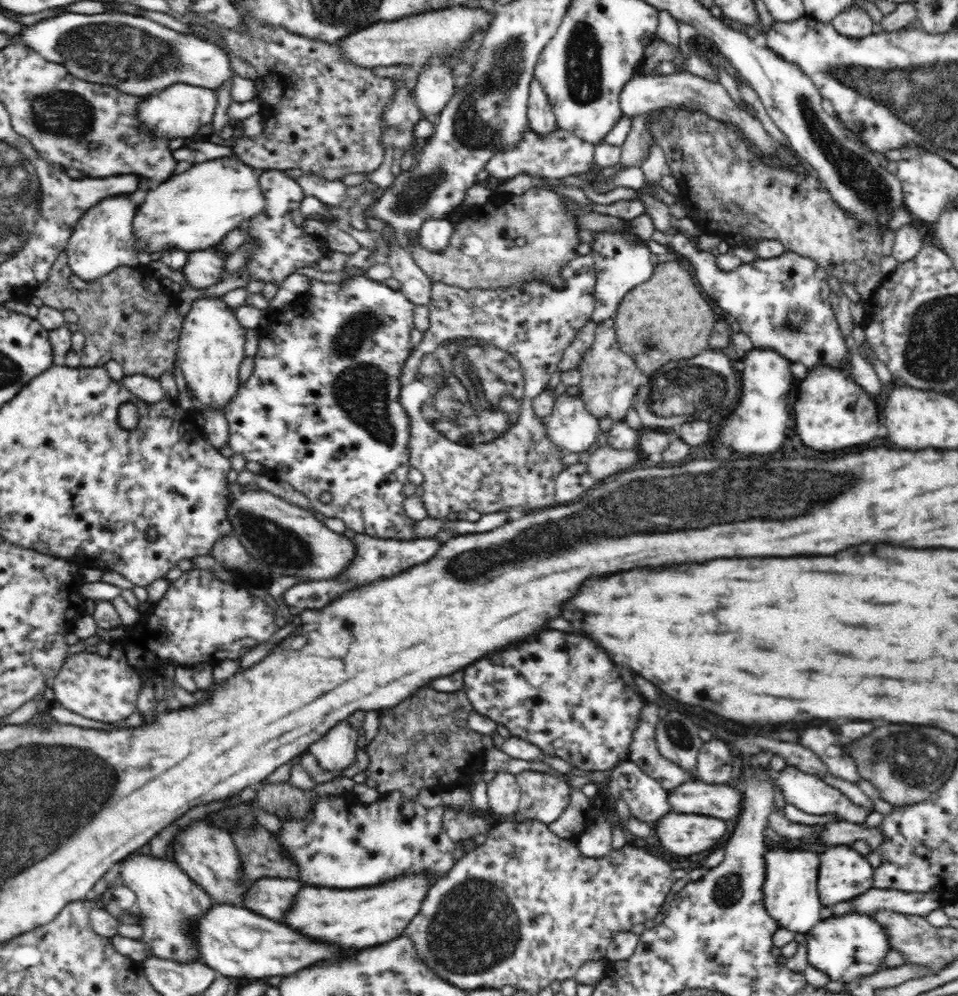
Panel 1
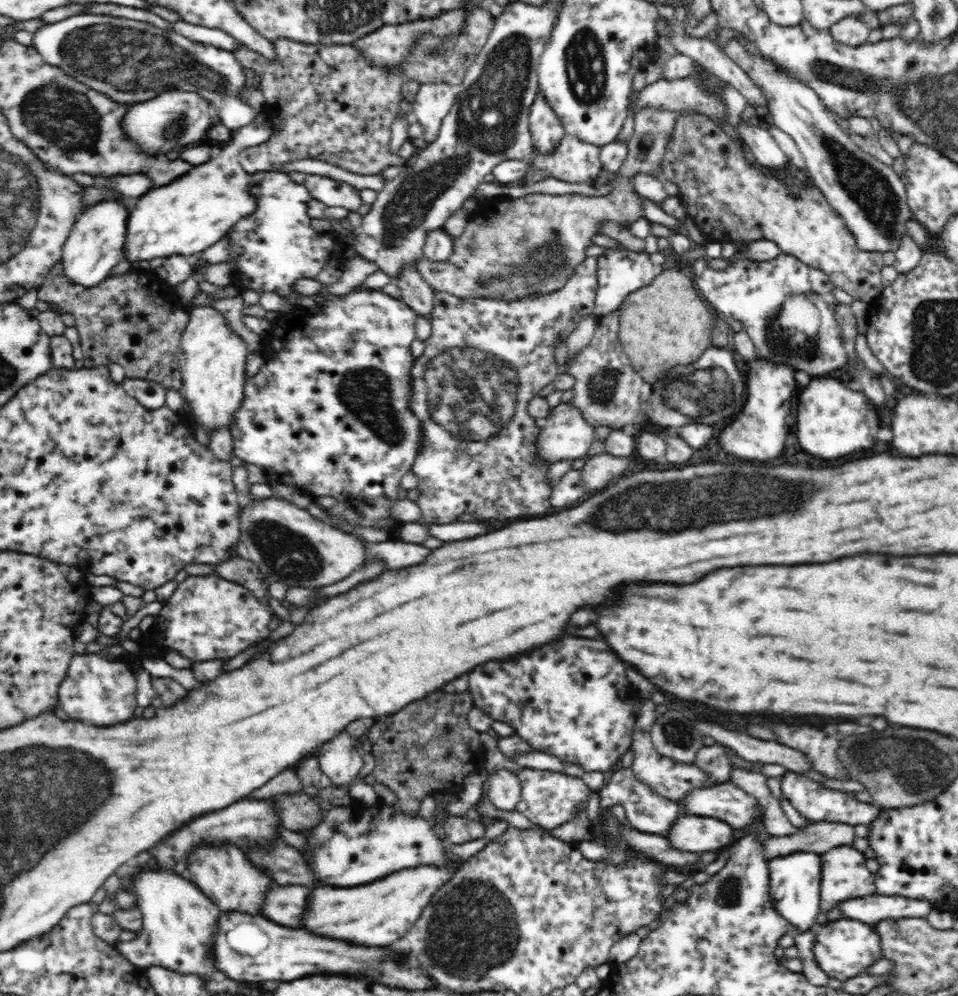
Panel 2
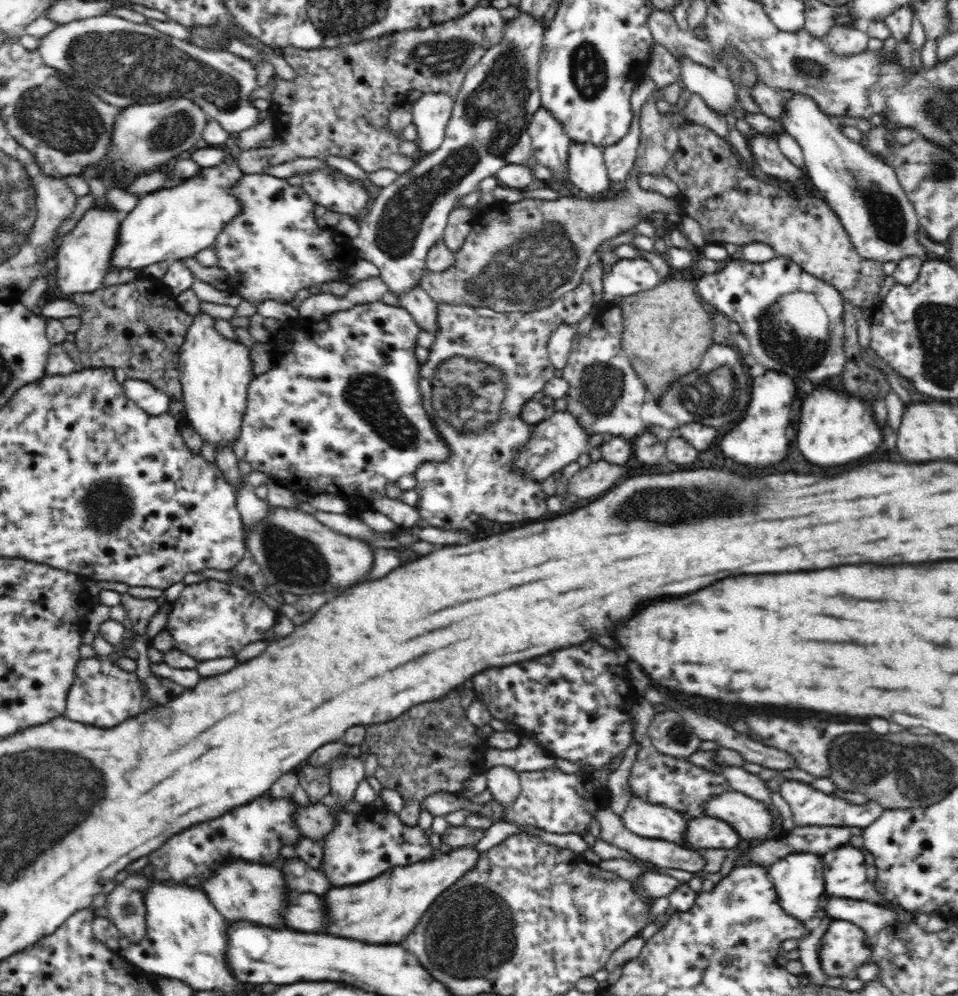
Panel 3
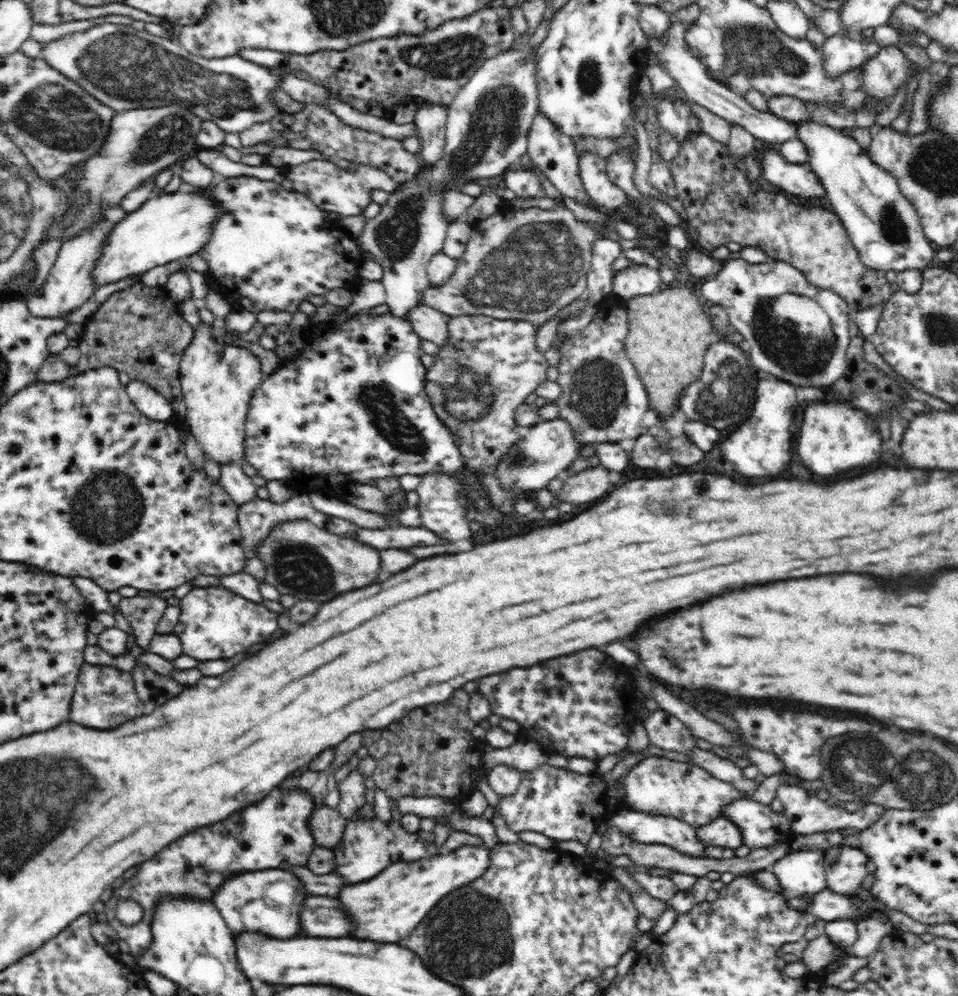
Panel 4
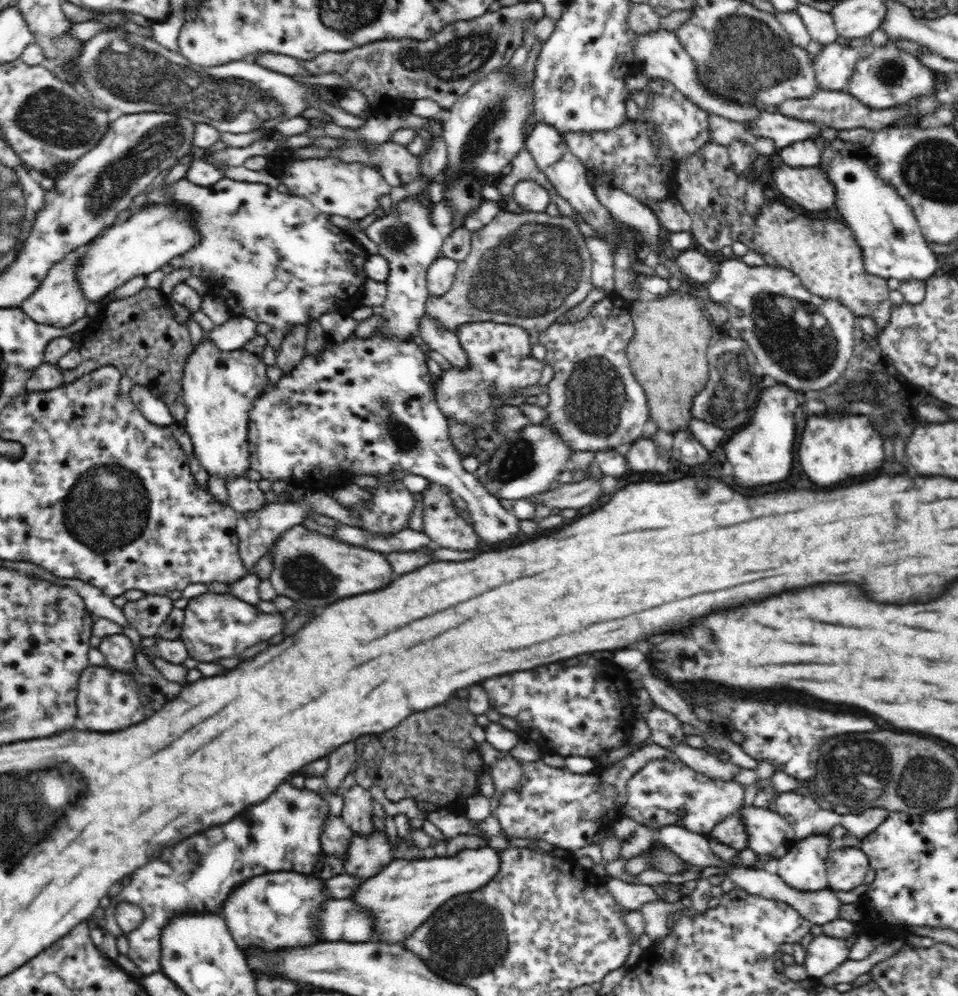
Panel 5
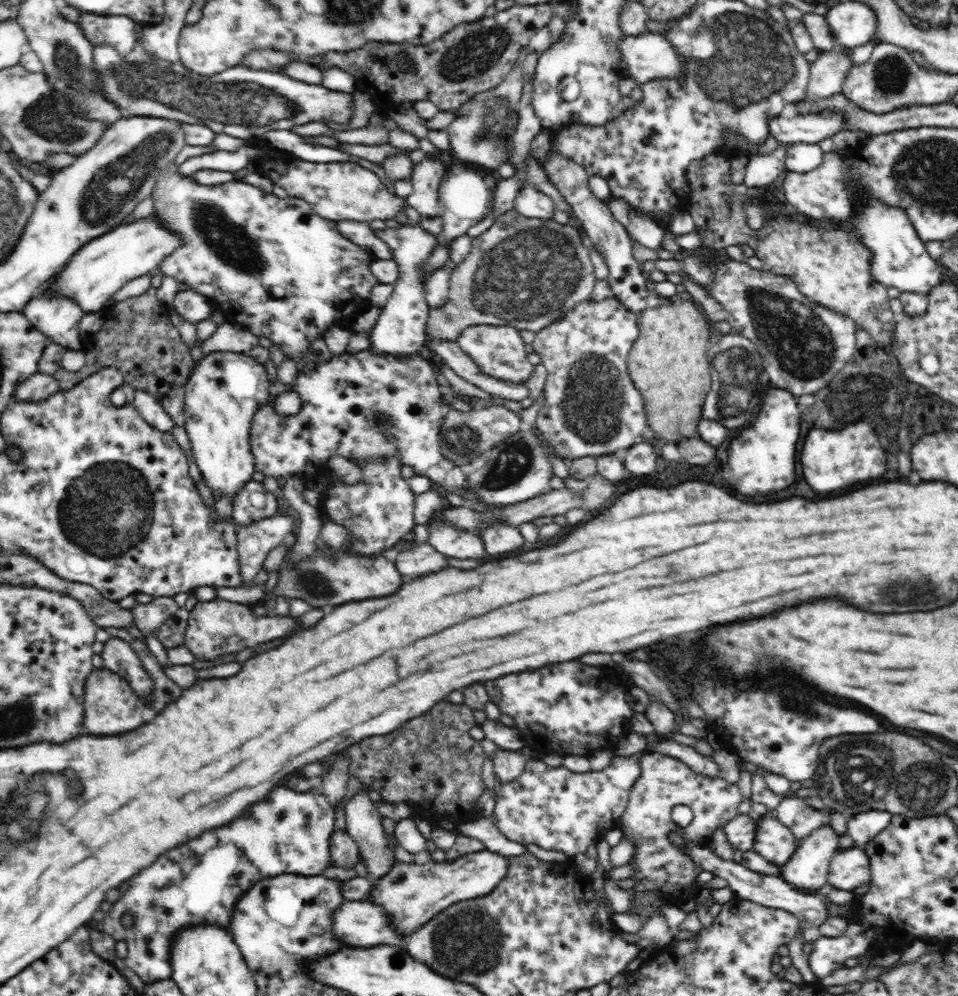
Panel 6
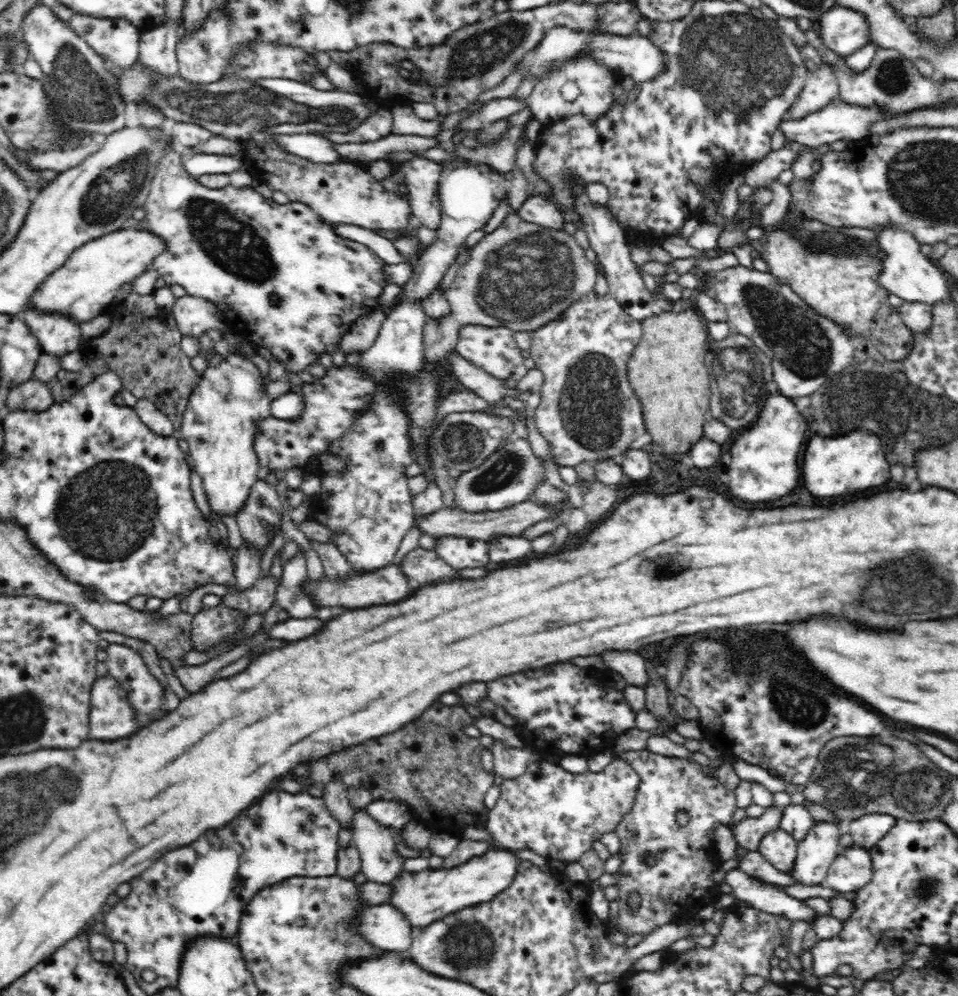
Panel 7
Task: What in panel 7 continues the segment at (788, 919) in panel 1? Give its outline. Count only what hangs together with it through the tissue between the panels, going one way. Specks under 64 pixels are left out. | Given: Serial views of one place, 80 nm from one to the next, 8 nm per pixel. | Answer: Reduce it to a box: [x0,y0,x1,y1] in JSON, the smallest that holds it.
[789,821,841,886]

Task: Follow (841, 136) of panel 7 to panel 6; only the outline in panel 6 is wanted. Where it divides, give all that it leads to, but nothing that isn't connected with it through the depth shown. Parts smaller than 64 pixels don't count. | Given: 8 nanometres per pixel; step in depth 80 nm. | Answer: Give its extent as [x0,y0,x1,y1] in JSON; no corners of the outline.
[768,111,850,145]

